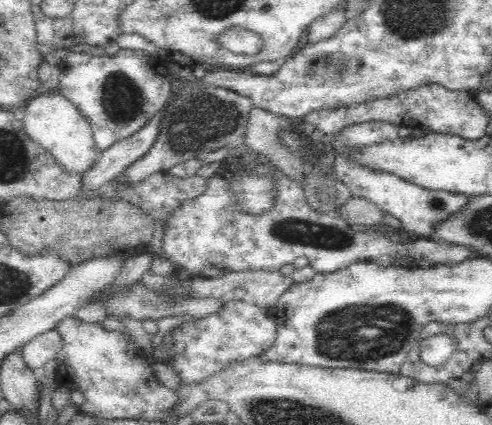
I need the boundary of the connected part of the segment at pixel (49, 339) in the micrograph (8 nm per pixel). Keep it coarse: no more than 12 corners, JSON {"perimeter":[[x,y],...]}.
{"perimeter":[[56,328],[30,340],[20,353],[32,369],[42,368],[64,346]]}

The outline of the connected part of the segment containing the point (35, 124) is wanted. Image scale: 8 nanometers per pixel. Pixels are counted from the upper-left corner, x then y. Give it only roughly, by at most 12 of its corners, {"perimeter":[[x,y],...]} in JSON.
{"perimeter":[[56,89],[24,102],[22,126],[66,168],[98,157],[80,109]]}

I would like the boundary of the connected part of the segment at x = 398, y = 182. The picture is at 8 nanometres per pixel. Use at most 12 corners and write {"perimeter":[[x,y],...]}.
{"perimeter":[[335,156],[333,176],[353,196],[426,239],[472,195],[422,188]]}

